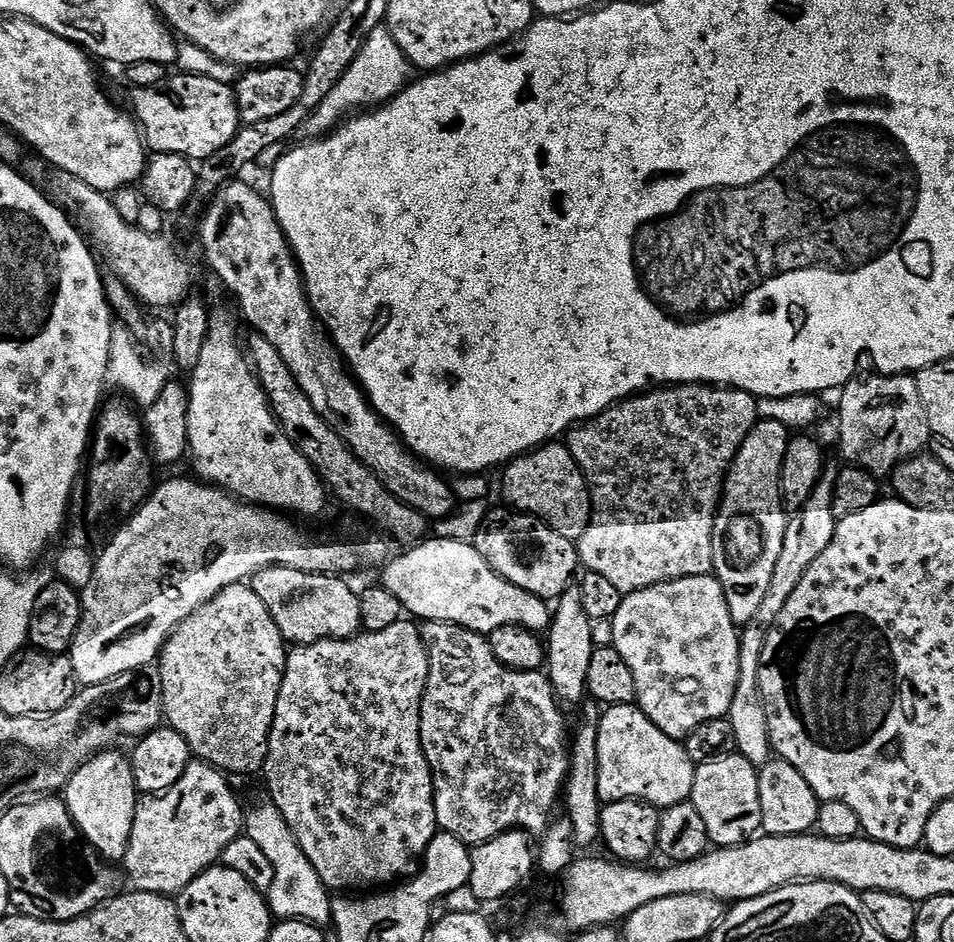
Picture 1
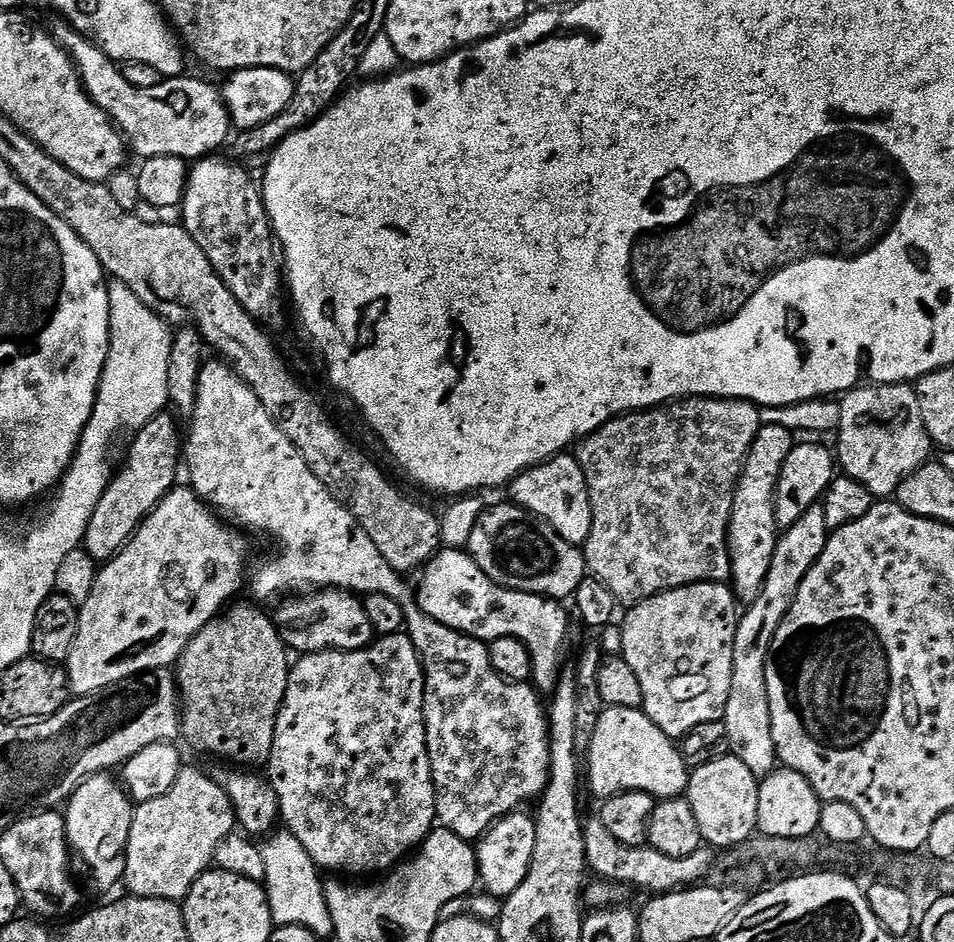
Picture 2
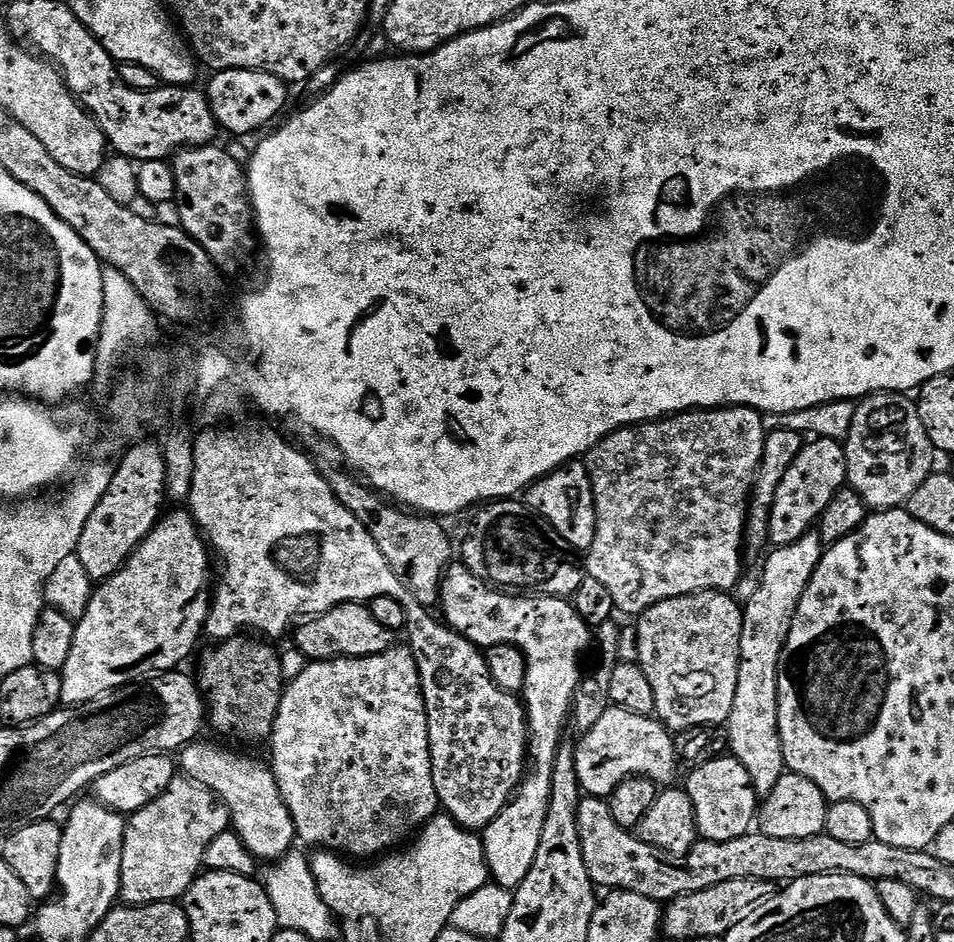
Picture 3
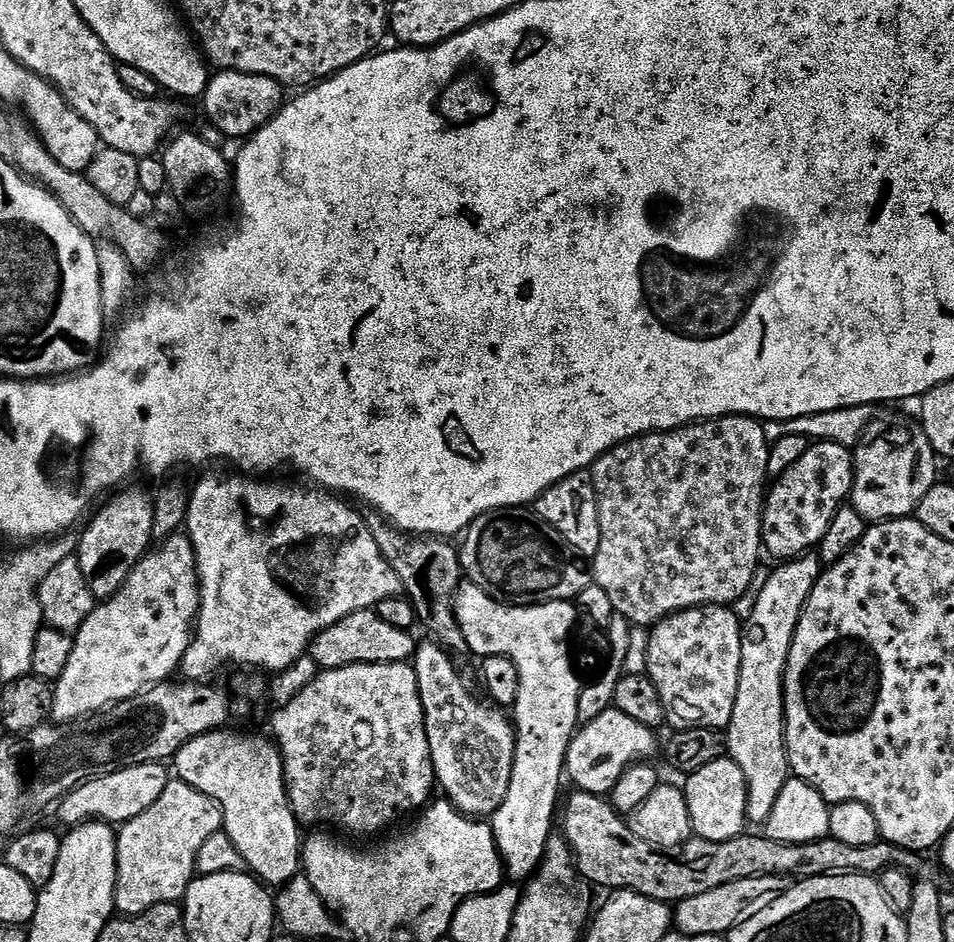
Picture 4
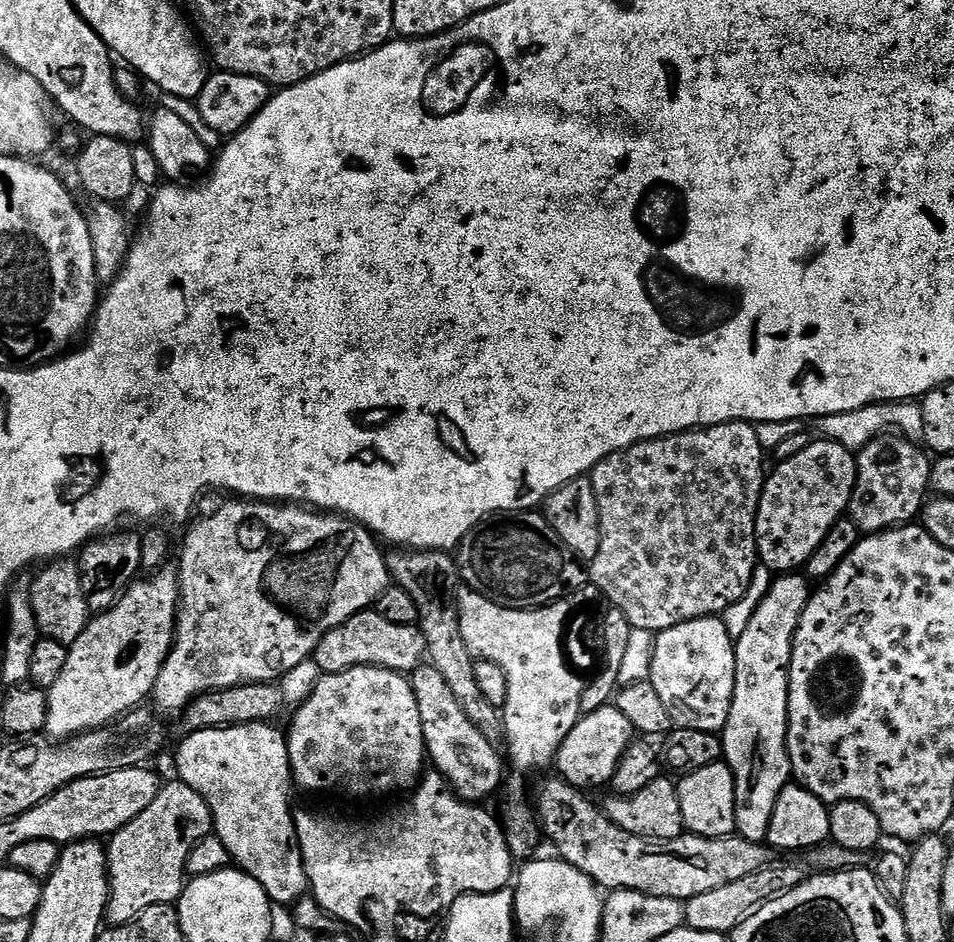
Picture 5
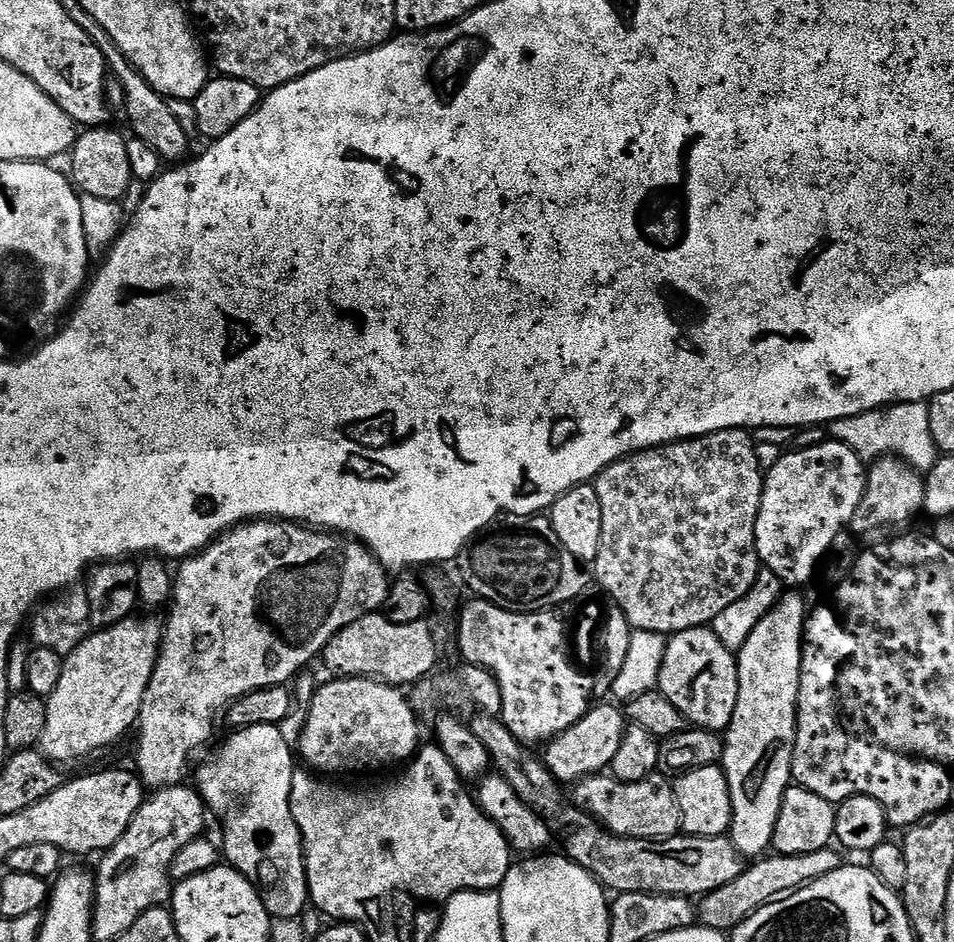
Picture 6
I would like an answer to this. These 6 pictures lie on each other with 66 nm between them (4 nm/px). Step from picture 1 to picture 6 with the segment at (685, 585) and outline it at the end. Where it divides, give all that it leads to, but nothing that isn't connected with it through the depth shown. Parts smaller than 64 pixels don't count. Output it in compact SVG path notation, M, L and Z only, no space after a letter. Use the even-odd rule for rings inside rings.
M708 626L675 632L672 636L667 637L667 642L666 654L662 658L659 692L666 698L670 698L670 702L674 702L674 706L678 706L678 710L682 710L685 721L689 725L705 728L707 732L717 734L727 732L734 714L734 706L738 702L738 686L740 683L738 682L737 653L731 652L726 646L722 646L718 636Z

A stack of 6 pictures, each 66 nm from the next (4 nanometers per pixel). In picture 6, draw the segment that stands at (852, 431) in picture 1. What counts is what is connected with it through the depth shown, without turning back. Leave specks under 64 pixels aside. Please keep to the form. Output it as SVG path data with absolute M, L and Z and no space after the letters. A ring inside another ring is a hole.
M883 456L867 469L864 482L862 502L858 502L858 510L854 514L850 531L857 541L869 540L869 545L887 542L897 534L903 533L904 528L916 515L921 515L924 507L925 477L906 461L895 456Z

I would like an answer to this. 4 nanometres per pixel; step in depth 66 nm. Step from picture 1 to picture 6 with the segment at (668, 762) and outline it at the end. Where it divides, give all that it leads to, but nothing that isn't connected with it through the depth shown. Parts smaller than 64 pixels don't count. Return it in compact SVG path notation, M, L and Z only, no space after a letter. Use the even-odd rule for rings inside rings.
M600 702L589 707L588 713L574 726L570 726L562 734L547 741L542 753L544 765L552 771L555 780L572 786L586 779L587 776L595 776L603 773L611 765L614 754L618 754L618 746L624 737L626 716L623 711L615 708L615 703Z

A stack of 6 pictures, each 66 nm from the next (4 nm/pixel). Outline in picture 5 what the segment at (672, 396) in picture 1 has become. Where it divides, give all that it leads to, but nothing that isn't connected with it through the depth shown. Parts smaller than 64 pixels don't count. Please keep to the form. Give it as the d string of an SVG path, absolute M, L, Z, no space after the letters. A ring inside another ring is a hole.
M735 420L709 428L693 428L691 432L675 432L672 436L659 436L656 440L643 440L629 448L608 456L592 469L590 479L600 511L600 545L598 554L590 562L590 583L602 593L611 607L617 608L628 619L634 629L646 630L653 634L670 630L682 622L690 622L703 616L720 616L738 598L746 594L752 575L758 563L756 554L756 515L760 505L760 495L764 489L766 449L758 442L756 425L746 420Z

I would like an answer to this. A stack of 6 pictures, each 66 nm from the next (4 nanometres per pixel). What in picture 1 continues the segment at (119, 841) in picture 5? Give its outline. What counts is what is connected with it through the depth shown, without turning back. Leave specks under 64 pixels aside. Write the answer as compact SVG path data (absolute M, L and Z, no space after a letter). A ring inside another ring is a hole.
M193 762L188 769L170 786L170 790L159 794L148 794L137 803L134 826L130 834L128 852L122 861L123 871L132 879L131 887L138 892L153 892L159 896L175 897L194 878L219 861L220 855L242 834L246 824L245 809L240 809L240 800L234 789L228 785L229 777L203 762Z

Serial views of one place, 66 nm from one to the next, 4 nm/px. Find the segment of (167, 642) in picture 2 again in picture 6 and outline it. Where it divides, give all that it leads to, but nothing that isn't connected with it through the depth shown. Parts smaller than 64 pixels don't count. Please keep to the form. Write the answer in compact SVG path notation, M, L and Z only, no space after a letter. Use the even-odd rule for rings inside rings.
M137 615L109 628L93 631L66 657L58 687L46 700L46 730L38 745L39 751L53 765L76 764L79 760L118 743L128 731L128 735L133 731L134 725L140 719L140 707L146 694L146 686L150 686L156 659L160 656L160 642L164 639L161 621L158 622L152 617L155 615L144 615L148 616Z

